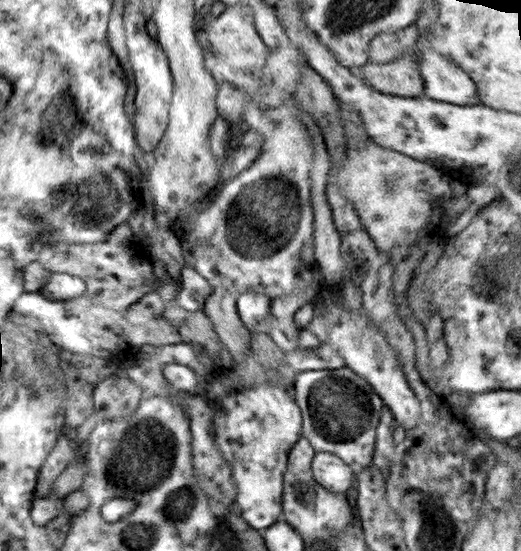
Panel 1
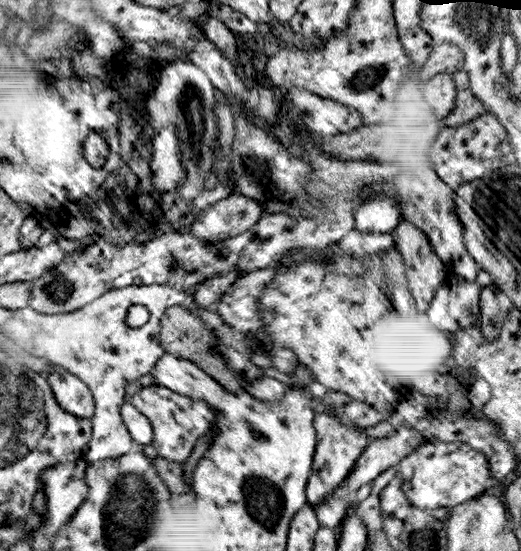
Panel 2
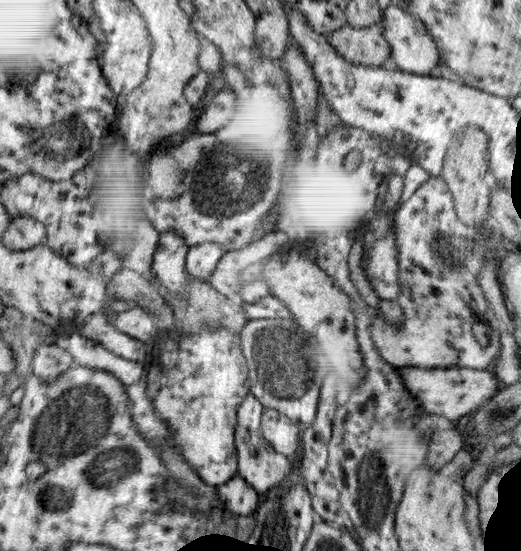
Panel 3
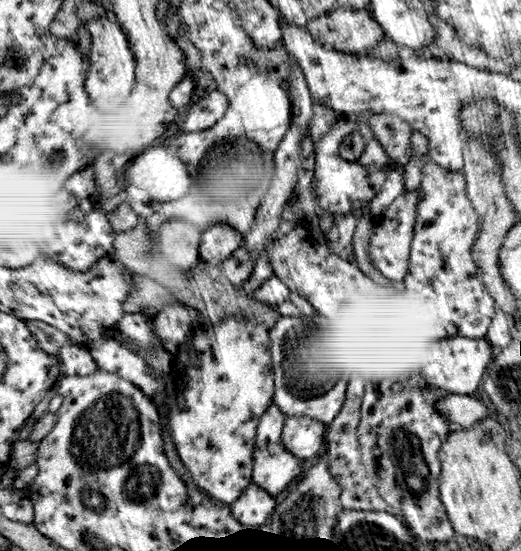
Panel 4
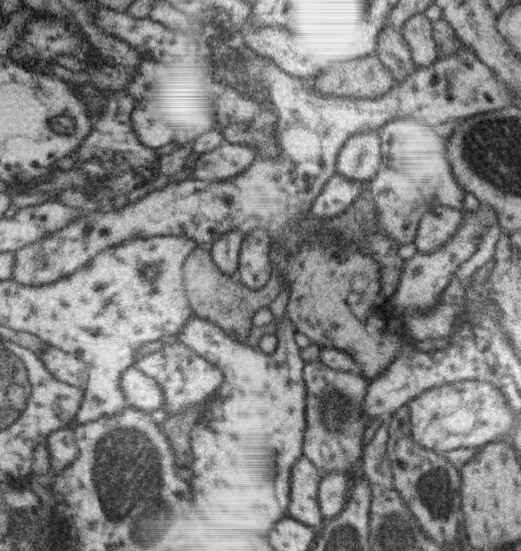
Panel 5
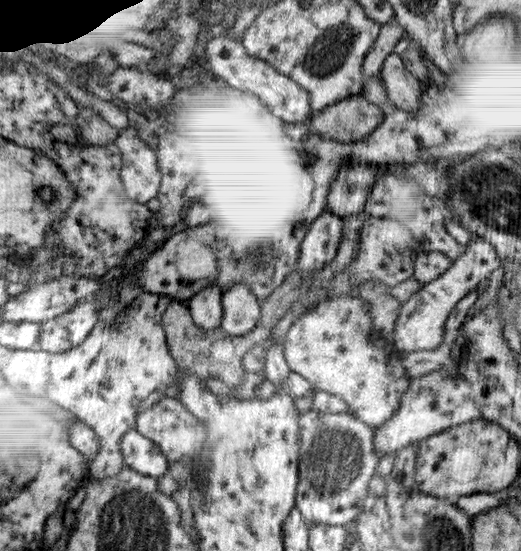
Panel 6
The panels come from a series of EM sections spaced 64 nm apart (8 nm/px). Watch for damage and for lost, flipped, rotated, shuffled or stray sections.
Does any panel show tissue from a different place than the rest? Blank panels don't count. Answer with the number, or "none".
none

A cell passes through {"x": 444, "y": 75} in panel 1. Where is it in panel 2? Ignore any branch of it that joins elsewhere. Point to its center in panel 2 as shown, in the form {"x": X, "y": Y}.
{"x": 439, "y": 91}

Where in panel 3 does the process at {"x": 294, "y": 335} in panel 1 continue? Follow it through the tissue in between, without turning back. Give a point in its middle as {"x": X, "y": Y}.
{"x": 225, "y": 280}

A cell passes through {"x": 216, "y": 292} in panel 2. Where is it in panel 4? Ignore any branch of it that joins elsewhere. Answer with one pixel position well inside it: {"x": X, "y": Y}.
{"x": 179, "y": 240}

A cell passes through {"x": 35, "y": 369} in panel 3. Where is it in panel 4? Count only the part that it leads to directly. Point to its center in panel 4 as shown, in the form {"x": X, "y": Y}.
{"x": 76, "y": 361}

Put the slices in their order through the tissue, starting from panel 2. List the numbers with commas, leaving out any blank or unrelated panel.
2, 5, 6, 4, 3, 1

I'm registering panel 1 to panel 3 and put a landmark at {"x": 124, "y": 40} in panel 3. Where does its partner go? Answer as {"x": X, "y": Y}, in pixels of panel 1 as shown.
{"x": 151, "y": 81}

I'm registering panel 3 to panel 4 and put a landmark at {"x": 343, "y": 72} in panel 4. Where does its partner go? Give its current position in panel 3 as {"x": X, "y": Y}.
{"x": 349, "y": 86}

